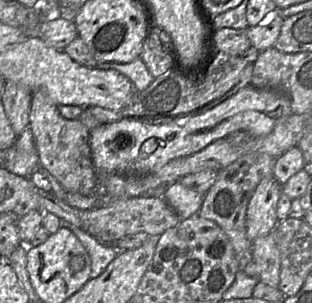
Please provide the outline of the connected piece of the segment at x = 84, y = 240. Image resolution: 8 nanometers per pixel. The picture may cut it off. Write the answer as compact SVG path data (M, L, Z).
M60 219L60 226L71 230L86 248L91 259L90 279L102 274L120 252L116 245L101 243L96 237L64 219Z

